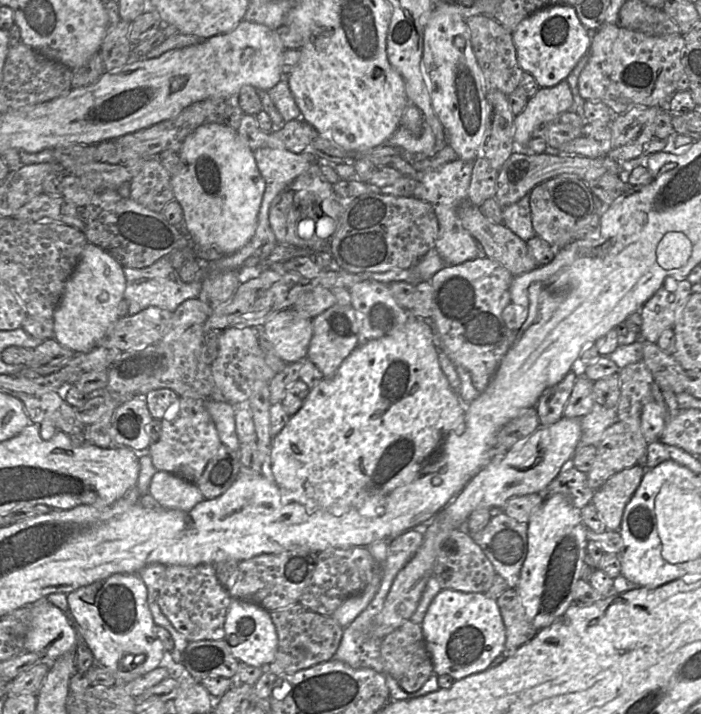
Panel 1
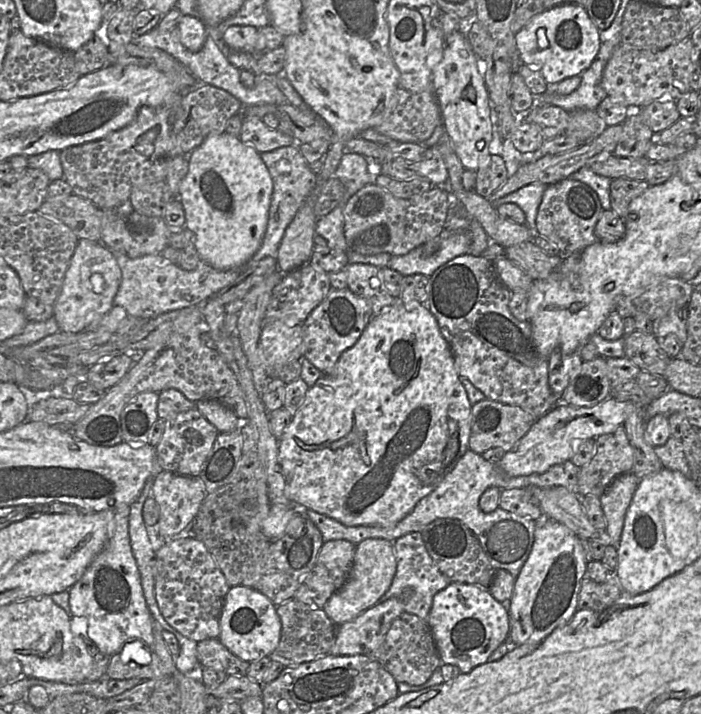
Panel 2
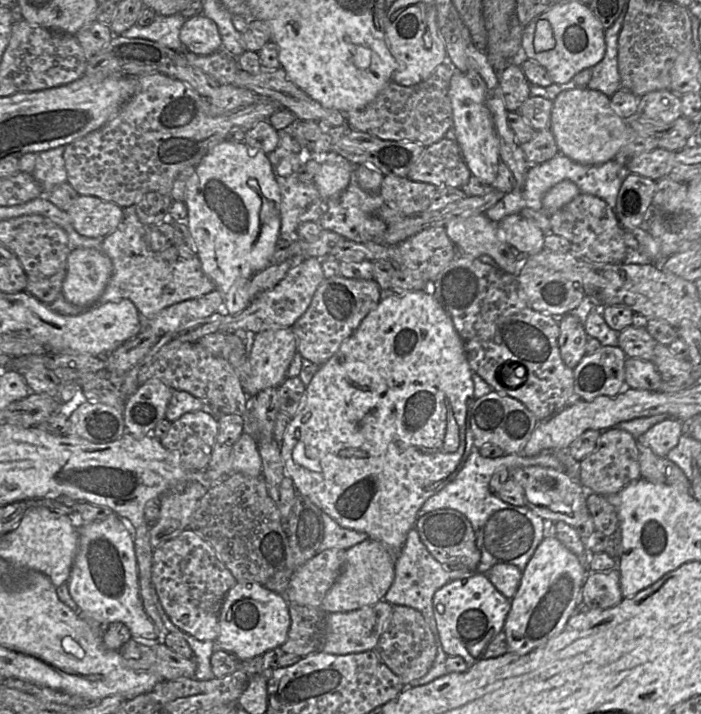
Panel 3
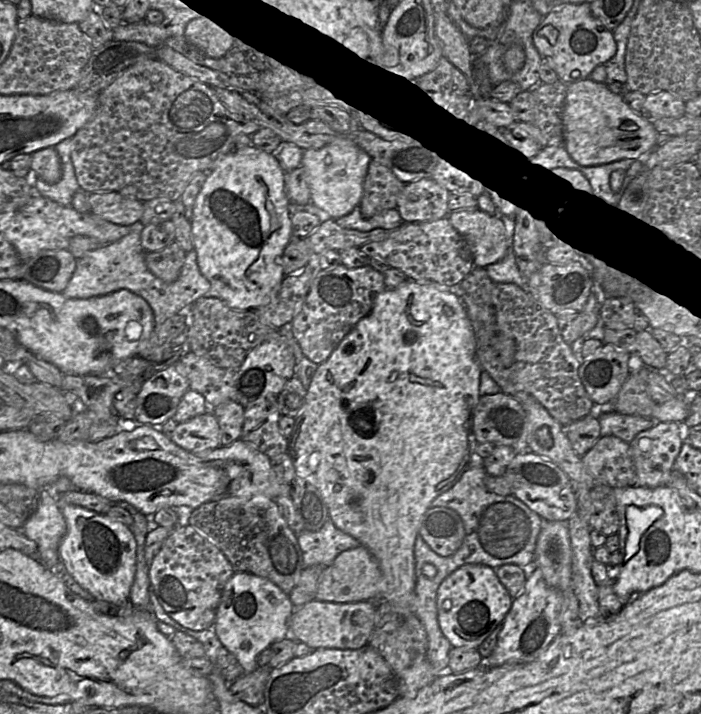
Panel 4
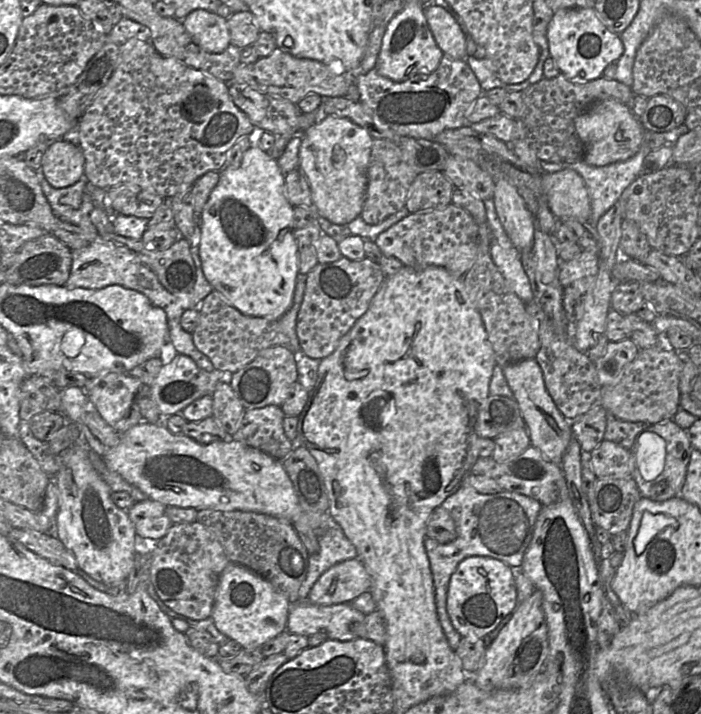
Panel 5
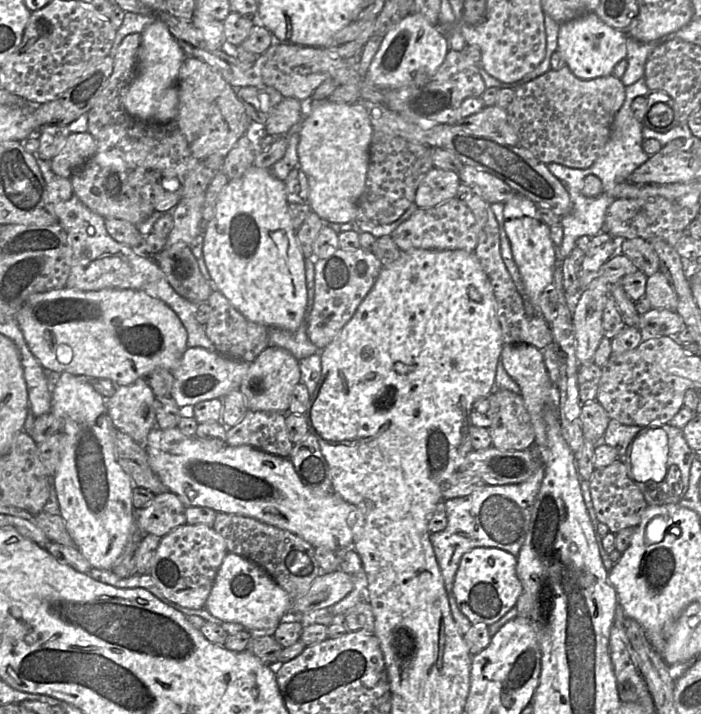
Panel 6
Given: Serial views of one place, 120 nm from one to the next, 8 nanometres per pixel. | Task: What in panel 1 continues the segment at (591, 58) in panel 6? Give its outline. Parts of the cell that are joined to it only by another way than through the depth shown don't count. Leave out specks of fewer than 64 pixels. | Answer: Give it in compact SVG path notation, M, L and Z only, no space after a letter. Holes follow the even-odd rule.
M556 5L541 9L524 19L513 32L517 61L541 88L566 81L580 59L589 51L591 32L580 22L574 6Z

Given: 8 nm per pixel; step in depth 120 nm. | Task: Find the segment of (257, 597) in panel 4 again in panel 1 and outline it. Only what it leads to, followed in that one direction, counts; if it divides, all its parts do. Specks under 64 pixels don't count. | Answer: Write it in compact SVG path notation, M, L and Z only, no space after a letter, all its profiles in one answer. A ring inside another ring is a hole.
M231 598L224 630L223 640L226 641L229 651L239 662L253 667L266 668L274 660L278 647L278 636L268 610Z

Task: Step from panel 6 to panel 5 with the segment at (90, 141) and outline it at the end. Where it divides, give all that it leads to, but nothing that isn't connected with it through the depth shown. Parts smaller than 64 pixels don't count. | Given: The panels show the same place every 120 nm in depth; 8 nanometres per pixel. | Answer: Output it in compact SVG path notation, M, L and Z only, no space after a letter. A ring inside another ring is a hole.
M58 139L51 141L40 164L48 183L54 188L65 188L84 178L85 158L79 145Z

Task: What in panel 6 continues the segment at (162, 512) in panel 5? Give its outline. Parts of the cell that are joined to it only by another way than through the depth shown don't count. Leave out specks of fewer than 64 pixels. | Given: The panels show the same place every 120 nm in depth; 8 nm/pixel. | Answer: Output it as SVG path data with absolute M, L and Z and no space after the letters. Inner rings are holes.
M171 492L155 495L141 510L136 510L136 526L142 535L152 534L163 538L179 526L187 523L186 507Z

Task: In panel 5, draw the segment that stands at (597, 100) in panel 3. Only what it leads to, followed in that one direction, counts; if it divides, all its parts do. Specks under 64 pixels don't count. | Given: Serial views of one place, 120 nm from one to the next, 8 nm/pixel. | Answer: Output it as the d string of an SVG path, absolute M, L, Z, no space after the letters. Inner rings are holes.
M611 98L595 102L575 119L574 124L585 149L583 161L591 166L605 166L629 159L637 153L647 133L626 104Z

